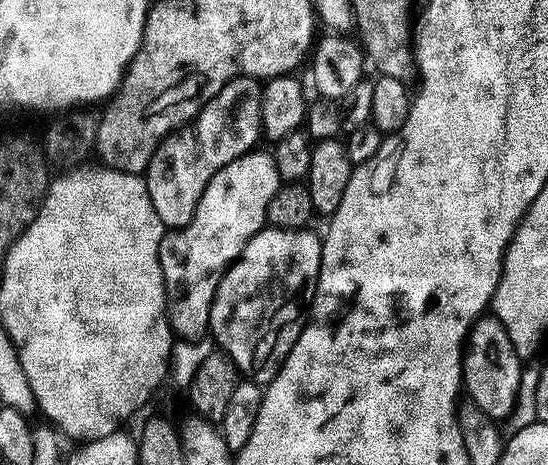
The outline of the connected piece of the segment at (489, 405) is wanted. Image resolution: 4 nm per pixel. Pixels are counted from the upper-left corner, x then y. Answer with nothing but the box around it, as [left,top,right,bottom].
[461,318,522,422]

